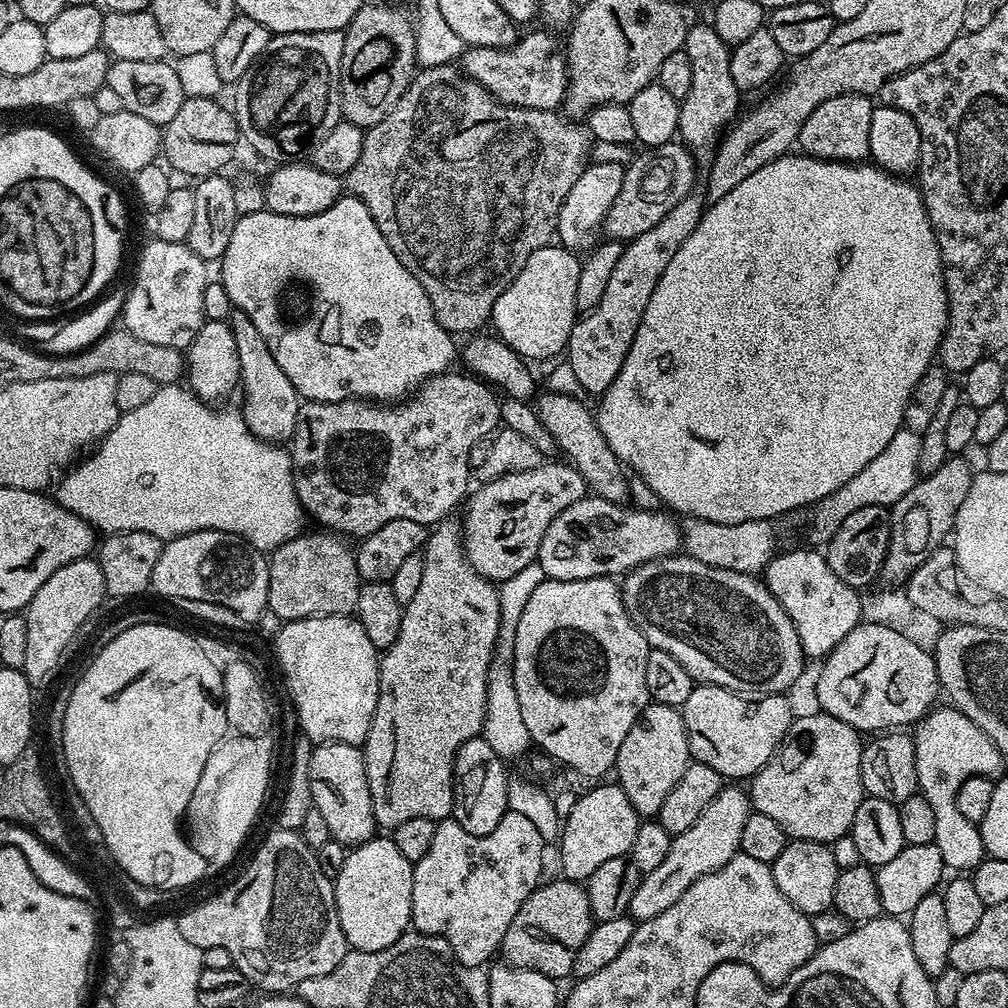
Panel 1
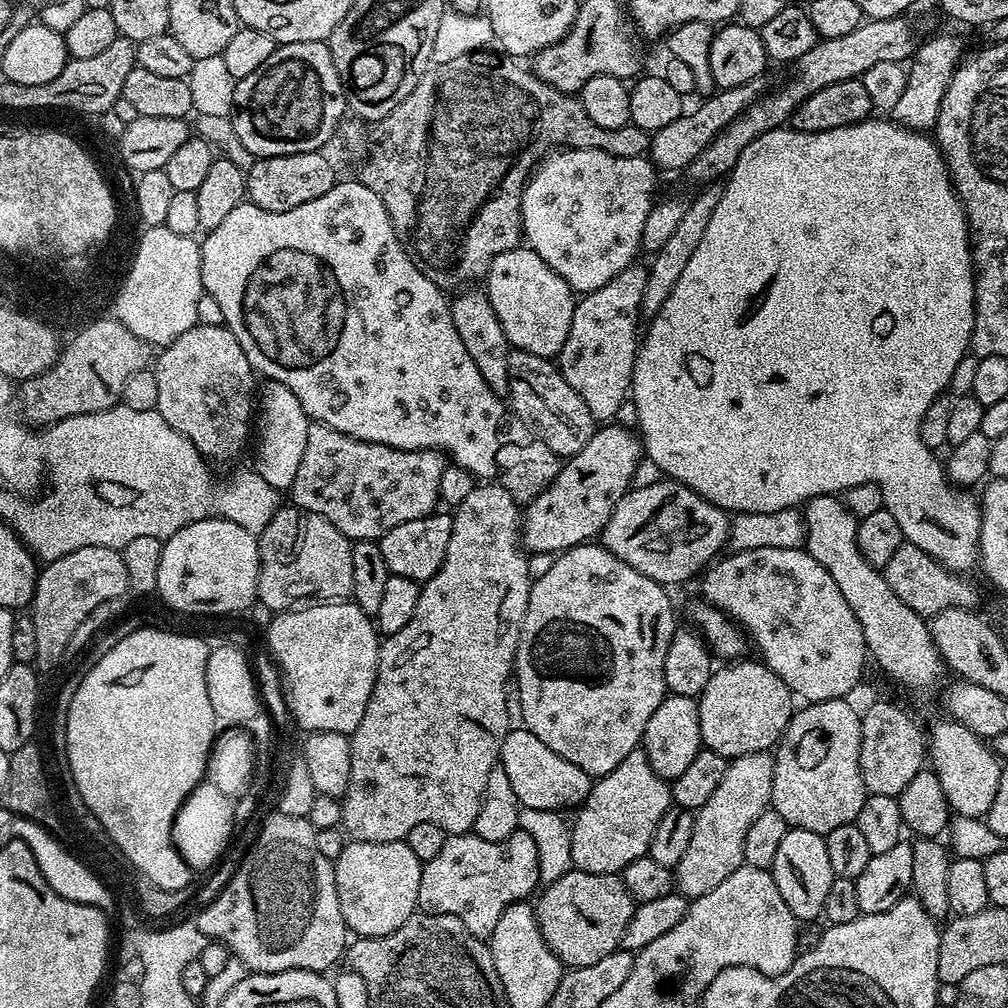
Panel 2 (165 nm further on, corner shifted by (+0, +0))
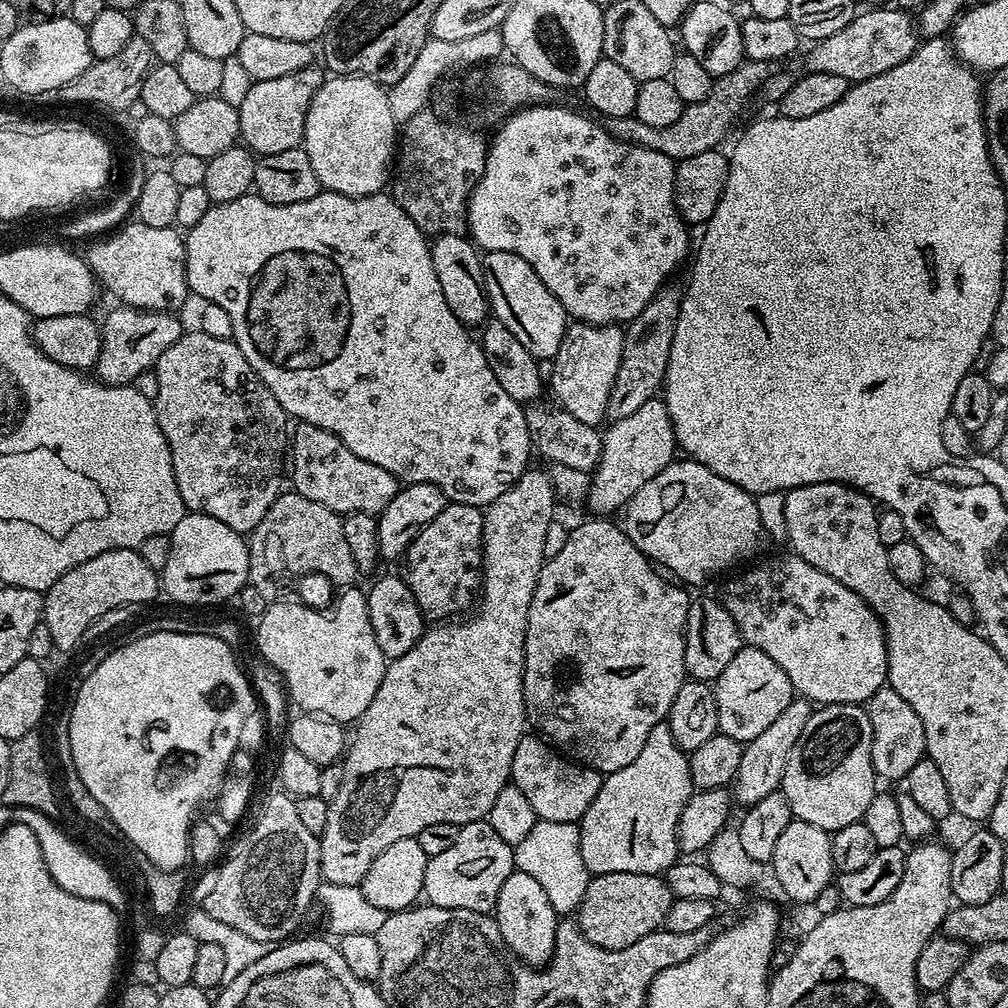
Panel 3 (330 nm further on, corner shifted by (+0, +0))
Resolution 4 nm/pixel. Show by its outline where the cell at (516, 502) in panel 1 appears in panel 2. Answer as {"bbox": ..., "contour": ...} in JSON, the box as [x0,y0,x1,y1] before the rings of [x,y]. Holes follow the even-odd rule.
{"bbox":[522,422,642,553],"contour":[[[608,422],[597,427],[595,434],[578,450],[576,456],[569,456],[561,463],[558,478],[554,478],[551,486],[538,498],[527,504],[522,512],[522,544],[529,553],[567,552],[569,548],[576,548],[579,544],[595,541],[611,520],[614,508],[619,500],[633,487],[632,479],[636,476],[636,467],[642,460],[642,440],[635,431],[619,428],[616,422]]]}

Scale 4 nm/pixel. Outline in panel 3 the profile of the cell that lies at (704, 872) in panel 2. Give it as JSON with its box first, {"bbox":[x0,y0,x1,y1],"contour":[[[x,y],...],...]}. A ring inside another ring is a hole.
{"bbox":[734,698,814,806],"contour":[[[793,698],[790,706],[778,714],[778,719],[758,734],[758,738],[747,741],[744,744],[742,763],[738,765],[738,774],[734,781],[734,800],[737,805],[749,806],[756,802],[762,802],[766,794],[777,791],[785,783],[788,763],[790,762],[790,750],[796,748],[798,738],[806,730],[806,722],[810,722],[814,711],[812,701],[803,698]]]}

